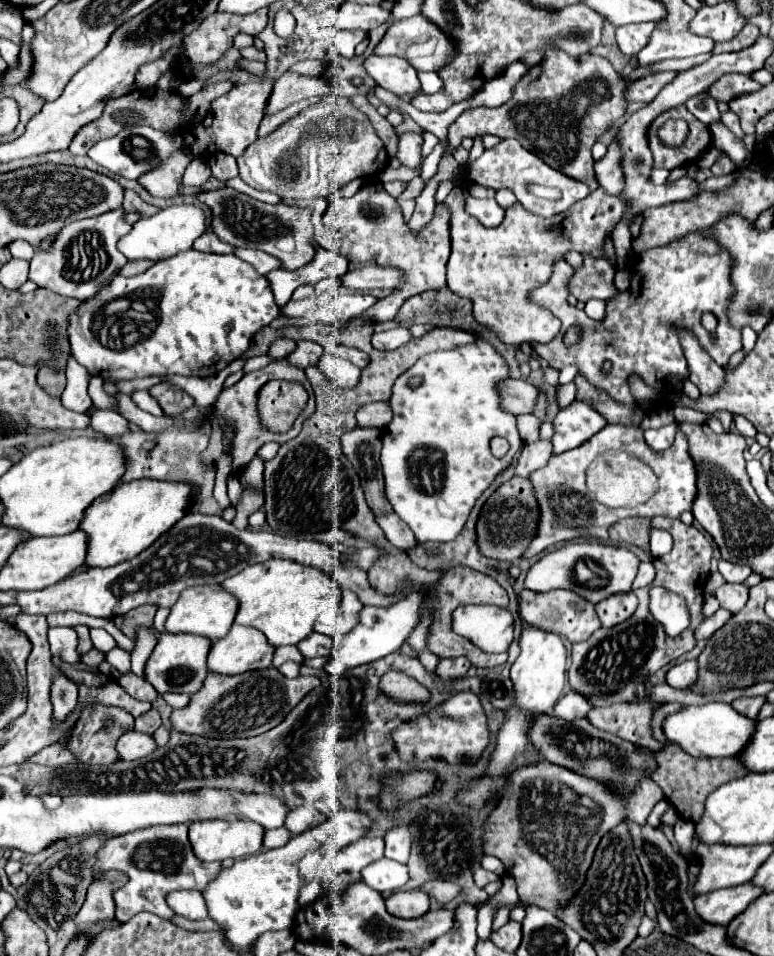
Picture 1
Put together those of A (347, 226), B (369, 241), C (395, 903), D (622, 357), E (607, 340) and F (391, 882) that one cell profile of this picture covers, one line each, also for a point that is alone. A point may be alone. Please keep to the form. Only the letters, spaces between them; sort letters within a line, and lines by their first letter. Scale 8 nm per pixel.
A B
C
D E
F

